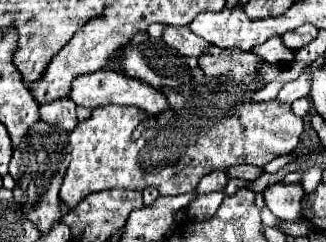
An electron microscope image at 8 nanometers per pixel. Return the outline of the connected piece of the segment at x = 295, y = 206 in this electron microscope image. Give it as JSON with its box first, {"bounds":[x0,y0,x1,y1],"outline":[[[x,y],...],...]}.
{"bounds":[264,184,302,222],"outline":[[[272,184],[264,190],[266,206],[280,220],[298,222],[302,218],[302,184]]]}

